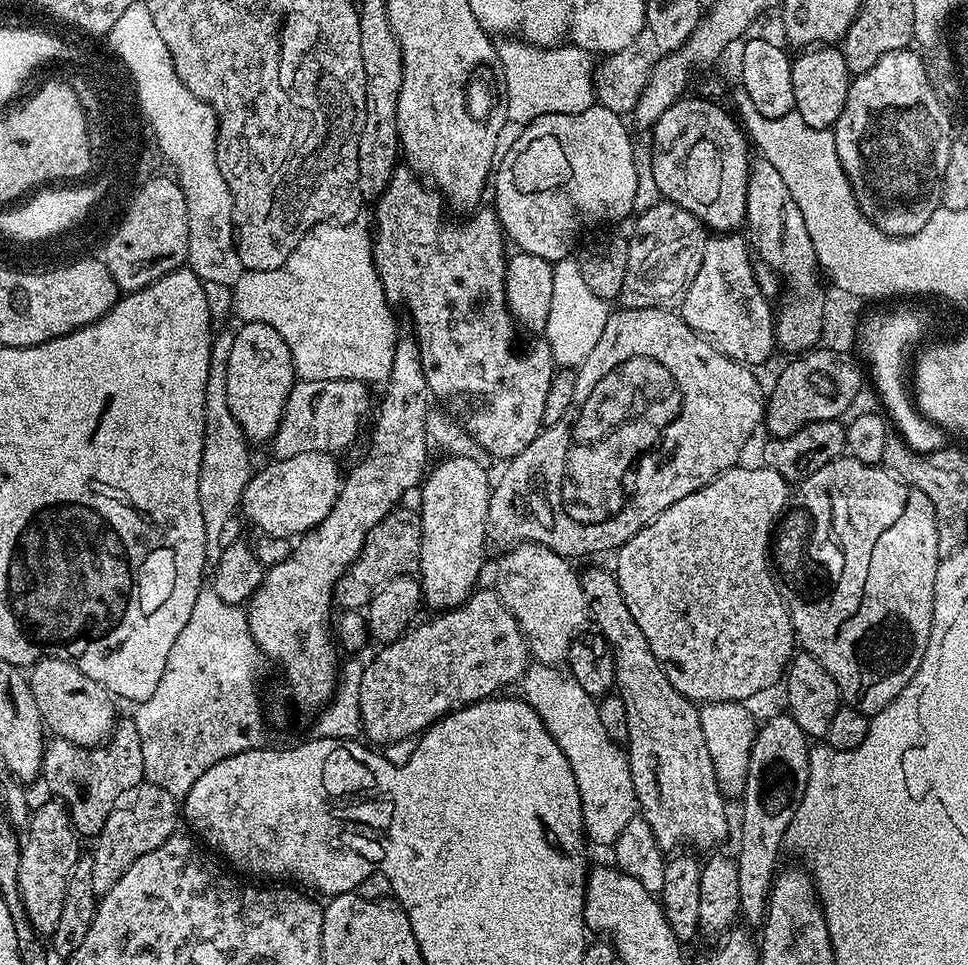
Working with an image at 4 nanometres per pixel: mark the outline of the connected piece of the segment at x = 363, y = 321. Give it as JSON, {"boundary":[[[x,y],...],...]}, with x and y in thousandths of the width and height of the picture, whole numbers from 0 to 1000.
{"boundary":[[[342,230],[338,232],[325,232],[316,242],[316,247],[312,247],[312,251],[308,251],[304,263],[300,263],[300,267],[295,267],[295,272],[291,276],[287,276],[287,280],[267,280],[265,282],[254,280],[248,285],[246,292],[239,295],[240,315],[244,318],[245,325],[249,327],[247,331],[252,334],[261,332],[262,334],[271,334],[272,336],[283,338],[287,342],[287,346],[291,346],[293,353],[298,356],[298,362],[302,368],[302,377],[305,378],[307,391],[311,395],[326,393],[366,393],[377,396],[385,396],[384,394],[397,396],[405,389],[409,353],[411,351],[409,332],[405,328],[406,316],[397,303],[397,293],[393,291],[393,279],[388,276],[385,241],[381,237],[379,240],[374,233],[375,231],[372,230],[367,232],[344,232]]]}

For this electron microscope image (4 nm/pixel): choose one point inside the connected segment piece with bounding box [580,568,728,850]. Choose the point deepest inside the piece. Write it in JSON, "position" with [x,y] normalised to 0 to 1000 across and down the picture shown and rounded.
{"position":[699,822]}

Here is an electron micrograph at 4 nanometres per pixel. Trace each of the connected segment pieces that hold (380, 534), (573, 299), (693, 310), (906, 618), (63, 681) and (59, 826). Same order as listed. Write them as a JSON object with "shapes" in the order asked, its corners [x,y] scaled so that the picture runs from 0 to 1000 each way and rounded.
{"shapes":[[[[410,524],[401,532],[399,537],[386,547],[380,554],[380,561],[376,564],[375,570],[372,571],[372,579],[364,585],[363,590],[355,596],[354,601],[347,606],[347,617],[345,619],[348,627],[353,627],[356,631],[371,631],[373,628],[380,628],[384,619],[394,608],[403,602],[429,594],[434,587],[434,567],[436,566],[436,541],[434,532],[429,525],[417,526]]],[[[598,268],[573,270],[570,283],[572,305],[568,309],[568,325],[561,347],[570,363],[571,374],[591,383],[603,374],[614,359],[618,359],[618,350],[622,350],[622,342],[628,333],[630,315],[607,295],[601,286]]],[[[740,242],[729,251],[729,267],[711,296],[705,316],[707,333],[745,365],[763,377],[782,379],[798,369],[803,360],[800,319],[781,294],[779,265],[764,242]]],[[[873,470],[867,477],[860,477],[853,483],[841,487],[838,491],[825,498],[820,510],[820,518],[826,523],[822,527],[811,530],[805,540],[805,550],[800,555],[800,576],[810,580],[814,575],[826,576],[826,593],[814,593],[808,597],[808,609],[810,621],[814,624],[814,633],[818,636],[818,648],[822,654],[825,670],[845,686],[862,703],[862,707],[868,716],[868,724],[875,733],[885,734],[894,742],[900,744],[909,738],[944,703],[948,690],[952,690],[952,682],[957,678],[957,669],[961,665],[961,653],[965,640],[965,603],[969,595],[969,587],[972,577],[969,574],[969,549],[967,548],[967,534],[961,516],[952,508],[948,508],[943,502],[937,502],[935,497],[917,488],[912,483],[896,481],[889,477],[883,477],[880,472]]],[[[46,680],[32,689],[29,702],[45,751],[59,766],[84,775],[98,775],[115,763],[122,748],[119,722],[104,708],[85,698],[71,684]]],[[[50,827],[46,833],[38,835],[33,852],[29,856],[29,867],[26,865],[23,870],[19,918],[29,954],[42,971],[53,971],[60,960],[70,912],[74,909],[76,897],[85,886],[83,874],[85,874],[84,867],[74,857],[74,846],[65,829]]]]}

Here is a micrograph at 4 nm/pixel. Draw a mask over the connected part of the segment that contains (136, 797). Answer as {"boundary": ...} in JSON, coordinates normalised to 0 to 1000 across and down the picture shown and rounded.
{"boundary":[[[146,809],[143,815],[134,816],[125,826],[121,826],[118,831],[118,837],[114,841],[114,847],[110,848],[110,855],[99,867],[97,881],[95,881],[95,899],[94,899],[94,916],[101,928],[107,927],[116,919],[125,906],[132,901],[138,892],[147,885],[154,884],[157,880],[171,870],[171,868],[181,865],[183,854],[186,853],[186,835],[183,826],[171,822],[165,815],[159,815],[153,809]]]}

